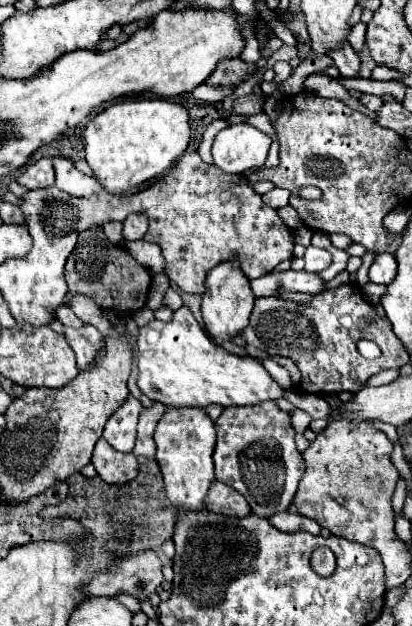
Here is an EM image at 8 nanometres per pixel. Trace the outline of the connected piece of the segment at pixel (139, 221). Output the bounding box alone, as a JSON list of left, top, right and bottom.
[123,215,147,241]

